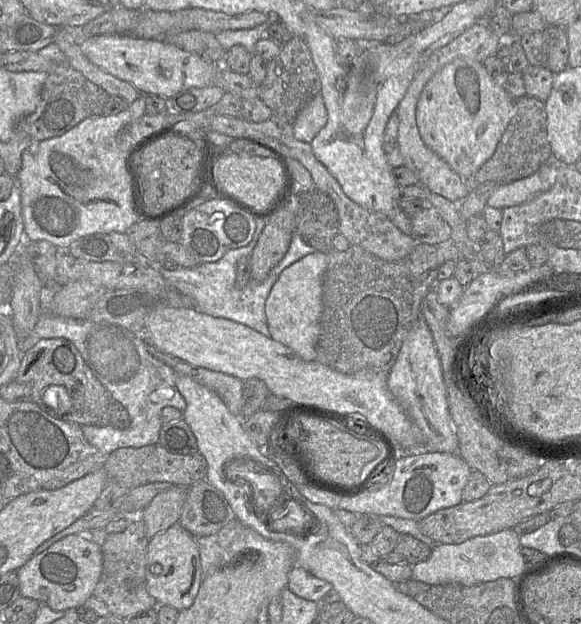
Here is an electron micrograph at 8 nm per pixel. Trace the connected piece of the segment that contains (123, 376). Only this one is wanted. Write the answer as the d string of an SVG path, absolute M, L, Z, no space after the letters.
M43 311L32 335L38 338L60 337L72 342L85 364L110 392L111 397L128 411L131 424L125 429L112 425L81 426L85 439L106 456L119 448L140 448L158 443L162 426L161 410L166 406L172 406L183 412L186 408L186 401L175 384L175 371L148 351L146 342L140 334L115 325L61 317Z

